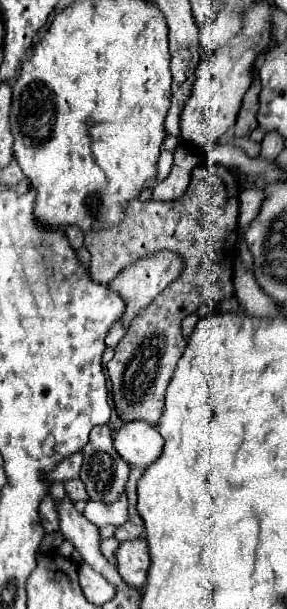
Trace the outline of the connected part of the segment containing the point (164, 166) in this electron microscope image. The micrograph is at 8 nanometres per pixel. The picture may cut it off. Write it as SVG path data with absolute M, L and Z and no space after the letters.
M161 151L161 161L159 161L159 175L157 175L157 179L149 185L149 187L153 187L157 181L161 181L163 177L167 177L169 175L169 171L171 171L171 163L173 163L173 155L169 153L169 151Z

